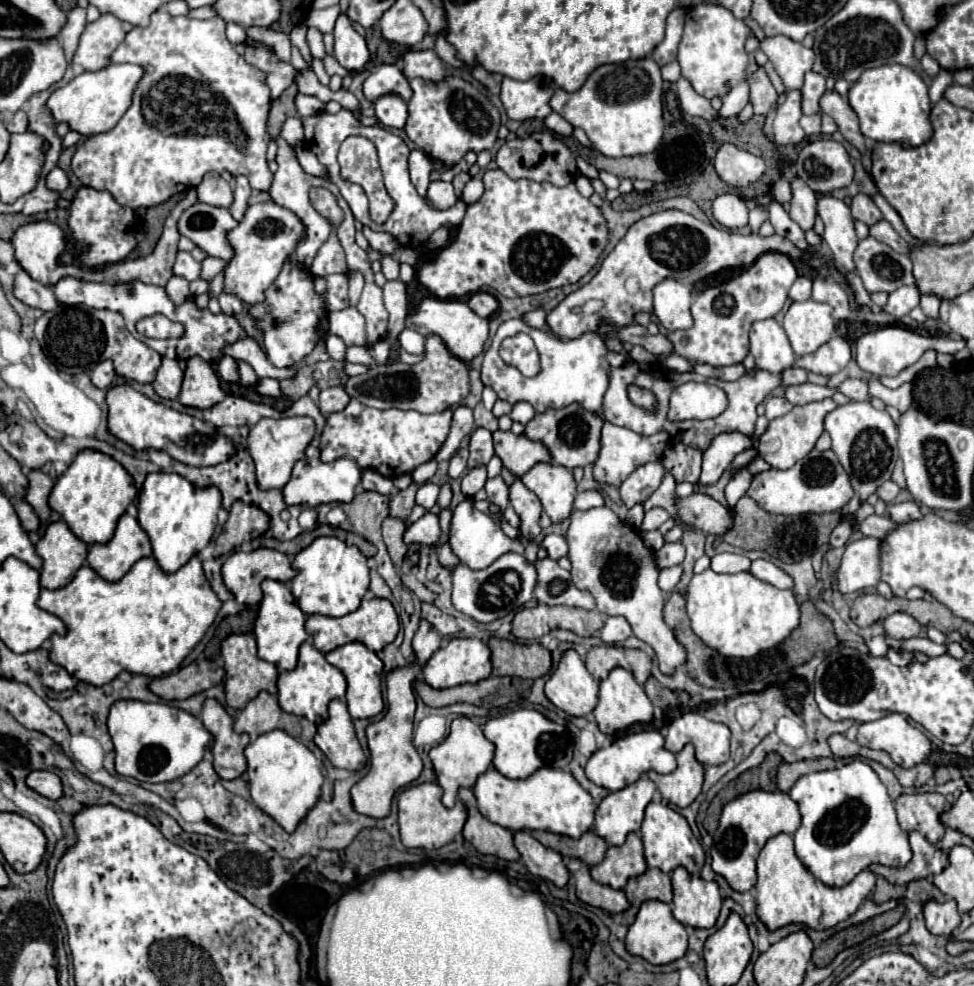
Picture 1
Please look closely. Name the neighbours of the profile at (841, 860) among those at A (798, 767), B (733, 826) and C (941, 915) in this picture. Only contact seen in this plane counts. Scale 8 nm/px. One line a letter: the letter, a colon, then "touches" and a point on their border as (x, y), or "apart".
A: touches (811, 772)
B: touches (798, 811)
C: apart

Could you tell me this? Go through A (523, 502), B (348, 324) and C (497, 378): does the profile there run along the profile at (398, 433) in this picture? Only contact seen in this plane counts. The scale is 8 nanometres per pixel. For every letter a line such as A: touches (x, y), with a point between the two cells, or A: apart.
A: apart
B: apart
C: apart

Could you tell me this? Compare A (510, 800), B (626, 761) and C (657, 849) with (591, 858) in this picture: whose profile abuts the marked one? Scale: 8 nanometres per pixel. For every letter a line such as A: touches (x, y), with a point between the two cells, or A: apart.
A: touches (562, 835)
B: apart
C: apart

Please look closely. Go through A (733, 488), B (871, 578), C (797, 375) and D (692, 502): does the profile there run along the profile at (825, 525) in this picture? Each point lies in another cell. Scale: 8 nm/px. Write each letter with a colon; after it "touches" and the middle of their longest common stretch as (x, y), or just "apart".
A: touches (738, 501)
B: apart
C: apart
D: touches (731, 522)

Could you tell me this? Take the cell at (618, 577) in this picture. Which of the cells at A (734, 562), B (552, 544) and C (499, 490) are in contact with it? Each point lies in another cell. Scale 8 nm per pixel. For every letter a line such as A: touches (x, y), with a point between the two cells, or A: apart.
A: apart
B: touches (567, 545)
C: apart

